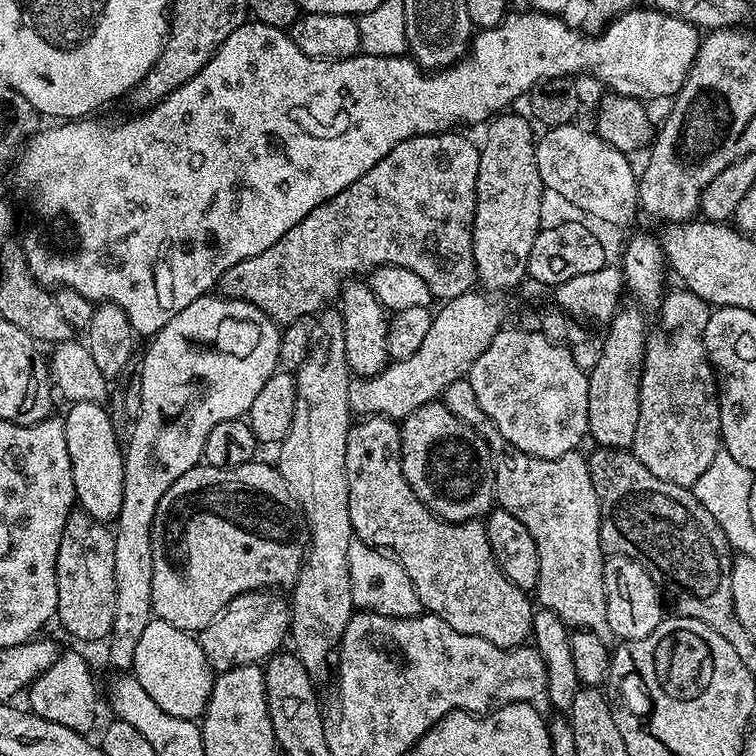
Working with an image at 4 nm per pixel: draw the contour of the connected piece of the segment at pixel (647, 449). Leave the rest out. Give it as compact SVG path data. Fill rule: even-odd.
M657 330L647 337L644 346L644 369L640 383L640 409L638 410L638 430L630 449L632 455L654 474L666 482L674 482L683 488L691 488L702 478L706 466L722 451L720 438L720 393L718 377L710 361L704 341L699 335L688 330Z

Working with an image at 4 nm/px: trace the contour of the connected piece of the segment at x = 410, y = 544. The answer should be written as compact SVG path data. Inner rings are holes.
M369 416L357 419L349 427L348 437L346 438L346 470L348 471L350 522L352 523L355 539L361 540L372 548L390 550L391 555L405 568L406 574L409 575L410 582L413 583L414 590L417 591L420 599L420 607L425 613L442 618L450 626L454 626L454 630L458 630L462 634L486 638L486 642L494 642L494 646L499 648L521 647L531 637L532 613L534 611L533 601L525 589L514 586L514 582L510 582L510 578L506 578L506 574L502 574L502 570L490 550L487 527L480 520L462 520L459 522L441 520L440 517L433 516L431 510L420 501L418 494L414 494L414 490L410 490L410 482L406 482L406 478L402 474L402 466L400 465L400 424L397 421L388 420L385 416Z

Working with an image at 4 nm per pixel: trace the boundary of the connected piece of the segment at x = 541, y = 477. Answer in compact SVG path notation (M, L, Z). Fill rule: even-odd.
M499 434L489 435L487 441L488 447L494 453L495 503L510 514L514 514L514 518L518 518L518 522L522 522L522 526L530 530L530 538L534 538L534 546L538 546L538 582L534 589L534 596L537 596L535 599L539 607L557 612L569 629L593 632L607 637L610 631L604 589L606 553L600 541L598 494L594 494L594 486L590 482L587 459L579 451L567 452L558 458L538 458L518 451L517 448L506 443Z

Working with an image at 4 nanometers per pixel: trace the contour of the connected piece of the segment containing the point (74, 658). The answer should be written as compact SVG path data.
M61 651L55 662L27 689L27 707L35 716L58 722L58 726L70 726L70 730L91 733L96 724L96 680L92 668L80 652Z

